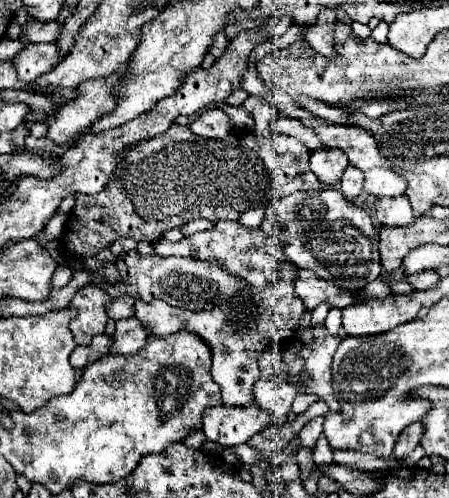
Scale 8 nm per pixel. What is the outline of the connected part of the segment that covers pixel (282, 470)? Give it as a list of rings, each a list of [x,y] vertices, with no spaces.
[[[278,466],[276,472],[278,472],[280,480],[284,480],[284,482],[296,480],[296,478],[300,476],[300,468],[298,468],[298,466]]]

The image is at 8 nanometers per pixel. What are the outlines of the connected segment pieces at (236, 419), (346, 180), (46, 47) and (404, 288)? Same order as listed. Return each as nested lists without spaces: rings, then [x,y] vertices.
[[[258,404],[250,406],[212,406],[202,414],[202,432],[208,440],[222,444],[224,448],[244,444],[264,428],[262,414],[266,412]]]
[[[348,166],[346,172],[342,174],[342,180],[340,180],[340,190],[342,190],[342,196],[350,202],[354,202],[358,198],[358,194],[362,192],[362,182],[364,182],[364,176],[362,172],[358,172],[358,168],[354,166]]]
[[[28,44],[14,56],[14,68],[18,80],[34,82],[38,76],[50,72],[58,64],[58,46],[50,44]]]
[[[390,278],[390,280],[386,280],[386,282],[388,282],[388,286],[390,286],[390,292],[392,292],[392,294],[412,294],[412,292],[414,292],[414,288],[412,288],[410,284],[406,284],[404,280]]]

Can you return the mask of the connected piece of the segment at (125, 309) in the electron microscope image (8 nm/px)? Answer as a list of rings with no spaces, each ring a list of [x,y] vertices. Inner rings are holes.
[[[134,296],[114,298],[112,304],[106,308],[106,312],[112,320],[122,320],[122,318],[134,316]]]

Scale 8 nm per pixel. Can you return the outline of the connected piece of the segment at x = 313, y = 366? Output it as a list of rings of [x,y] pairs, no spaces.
[[[324,324],[316,326],[312,334],[314,334],[314,348],[302,346],[302,350],[298,352],[298,358],[304,360],[302,372],[298,374],[298,384],[302,386],[302,392],[316,394],[330,406],[330,410],[338,410],[338,400],[334,398],[332,392],[330,364],[342,338],[332,336]]]

